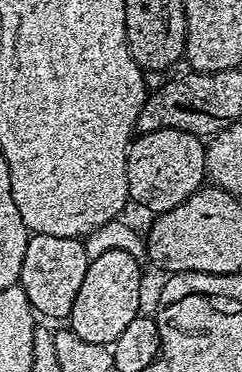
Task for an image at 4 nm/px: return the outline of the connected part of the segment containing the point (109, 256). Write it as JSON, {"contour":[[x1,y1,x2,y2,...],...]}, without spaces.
{"contour":[[108,250,106,254,90,257,69,317,70,331,75,332,77,338,108,346,121,338,125,326,129,326,129,322,141,312,139,295,143,292,143,272,139,267,140,261,125,250]]}

